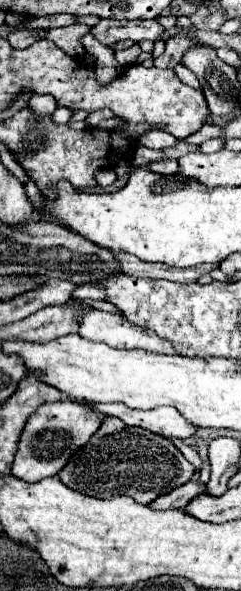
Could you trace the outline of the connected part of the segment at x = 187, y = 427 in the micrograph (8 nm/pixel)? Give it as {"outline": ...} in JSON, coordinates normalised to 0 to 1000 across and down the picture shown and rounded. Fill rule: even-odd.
{"outline":[[[336,679],[386,695],[419,702],[477,702],[535,723],[593,723],[610,729],[685,736],[685,739],[734,739],[734,743],[776,743],[809,736],[817,719],[784,716],[734,692],[718,689],[651,689],[627,695],[568,695],[535,692],[510,682],[386,682],[386,679]]]}

